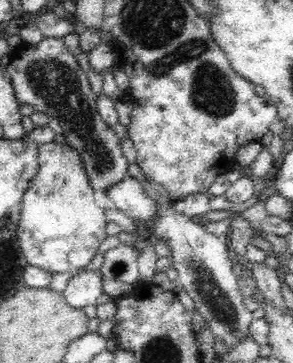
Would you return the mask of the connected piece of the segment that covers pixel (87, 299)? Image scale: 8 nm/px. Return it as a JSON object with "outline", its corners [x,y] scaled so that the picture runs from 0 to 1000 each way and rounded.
{"outline":[[[341,744],[280,747],[232,774],[218,810],[218,829],[253,854],[280,854],[294,840],[324,840],[328,824],[355,804]]]}

